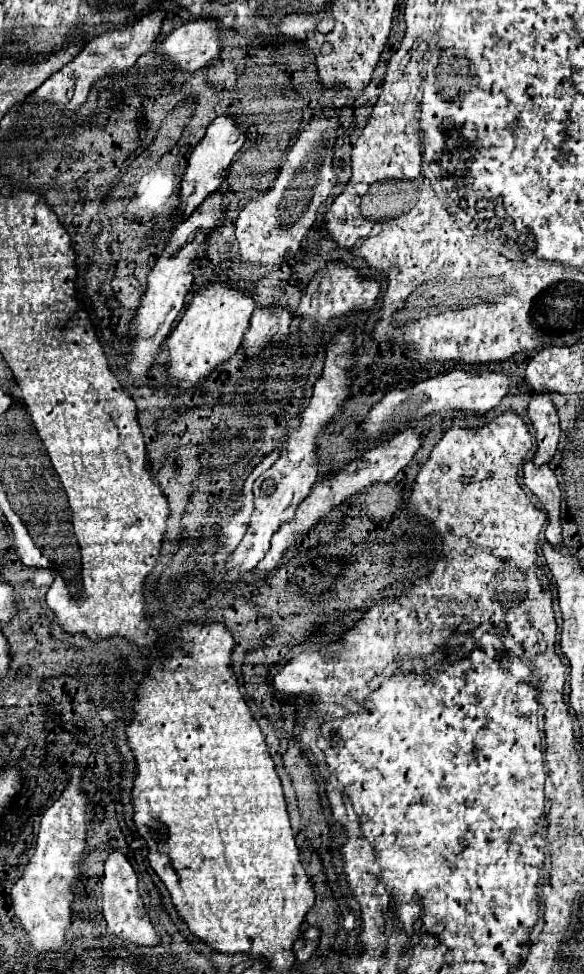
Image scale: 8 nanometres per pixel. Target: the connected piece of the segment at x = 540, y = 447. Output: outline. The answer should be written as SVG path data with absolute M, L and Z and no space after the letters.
M535 395L529 403L527 415L535 427L537 435L537 453L533 463L535 465L549 465L553 461L557 439L559 439L559 417L549 399L549 395Z

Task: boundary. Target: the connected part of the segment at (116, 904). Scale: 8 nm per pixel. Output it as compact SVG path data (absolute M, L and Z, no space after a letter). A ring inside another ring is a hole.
M113 849L105 861L105 879L103 879L103 917L107 921L107 927L113 935L131 941L135 945L145 947L157 947L161 945L161 935L153 929L153 923L144 908L139 889L137 889L137 873L127 861L127 857Z

